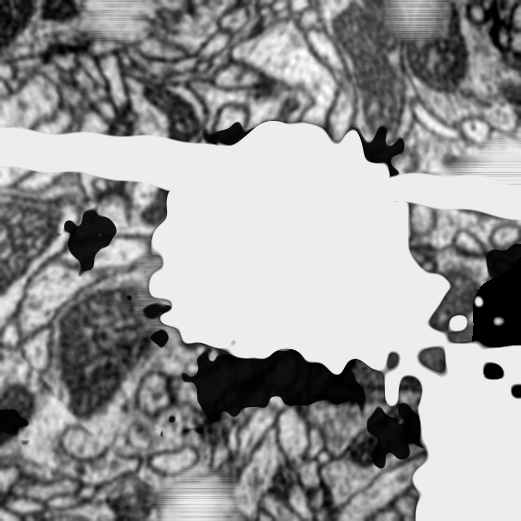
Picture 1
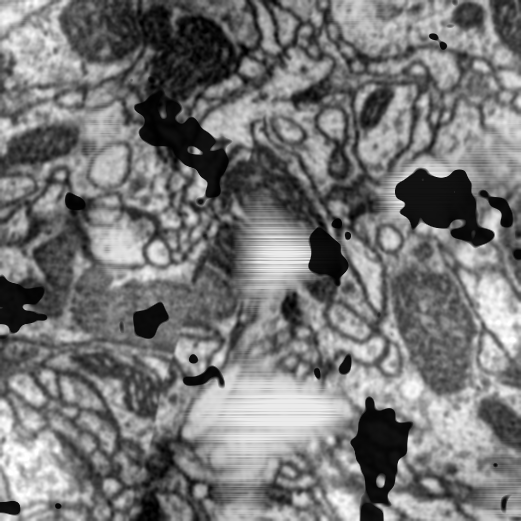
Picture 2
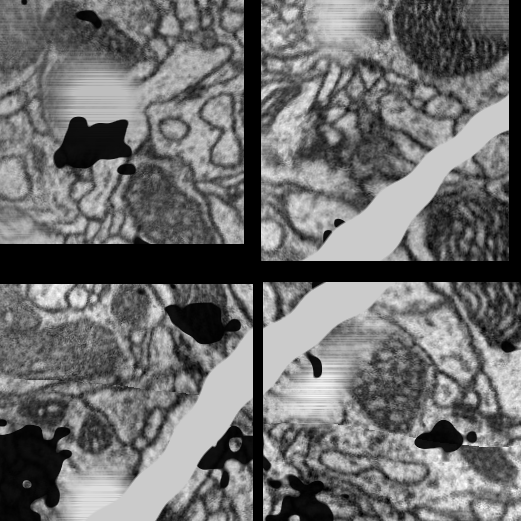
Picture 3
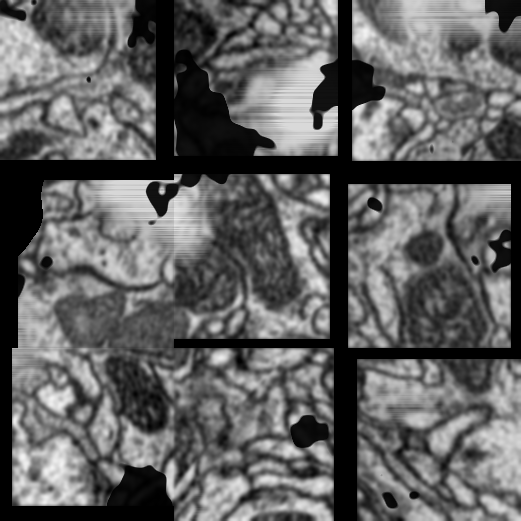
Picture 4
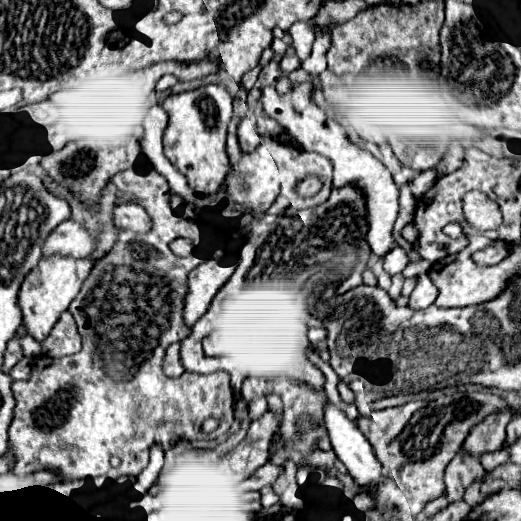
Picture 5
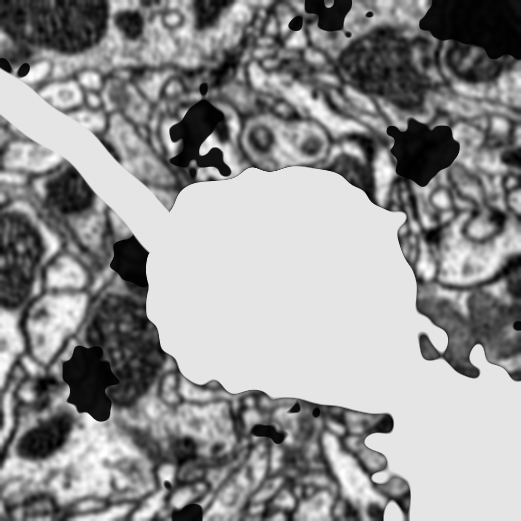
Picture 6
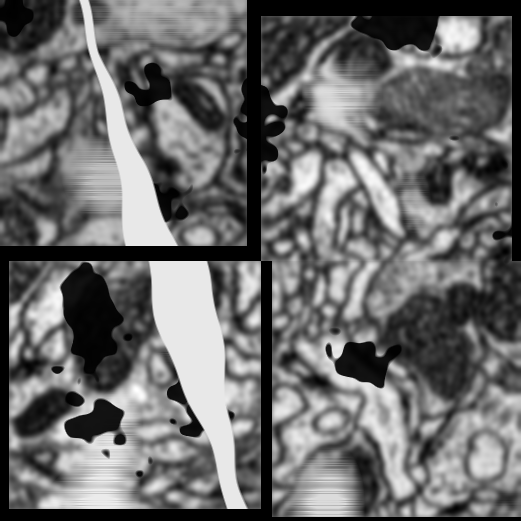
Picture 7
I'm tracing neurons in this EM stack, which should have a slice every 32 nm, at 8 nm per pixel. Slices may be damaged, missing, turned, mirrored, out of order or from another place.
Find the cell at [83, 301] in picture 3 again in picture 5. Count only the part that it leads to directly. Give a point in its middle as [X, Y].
[423, 296]

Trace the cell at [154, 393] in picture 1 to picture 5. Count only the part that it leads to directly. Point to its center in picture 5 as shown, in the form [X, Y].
[170, 365]

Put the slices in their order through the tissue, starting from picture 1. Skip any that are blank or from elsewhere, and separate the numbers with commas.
1, 3, 7, 2, 5, 6, 4

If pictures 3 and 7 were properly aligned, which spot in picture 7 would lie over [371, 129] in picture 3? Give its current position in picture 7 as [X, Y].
[79, 137]

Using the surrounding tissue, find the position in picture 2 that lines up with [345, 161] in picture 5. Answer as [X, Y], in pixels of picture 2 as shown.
[242, 122]

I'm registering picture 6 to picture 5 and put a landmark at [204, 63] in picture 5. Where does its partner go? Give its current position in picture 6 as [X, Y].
[204, 73]

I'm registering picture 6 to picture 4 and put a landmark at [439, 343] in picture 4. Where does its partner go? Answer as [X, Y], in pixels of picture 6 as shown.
[136, 356]

